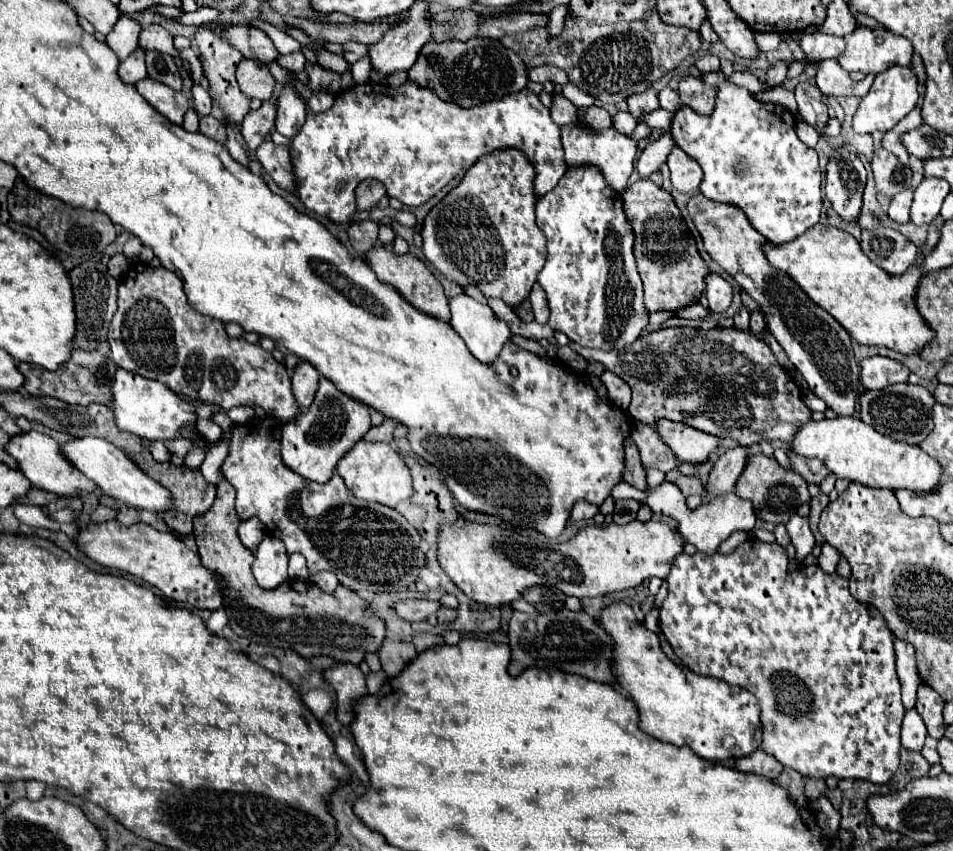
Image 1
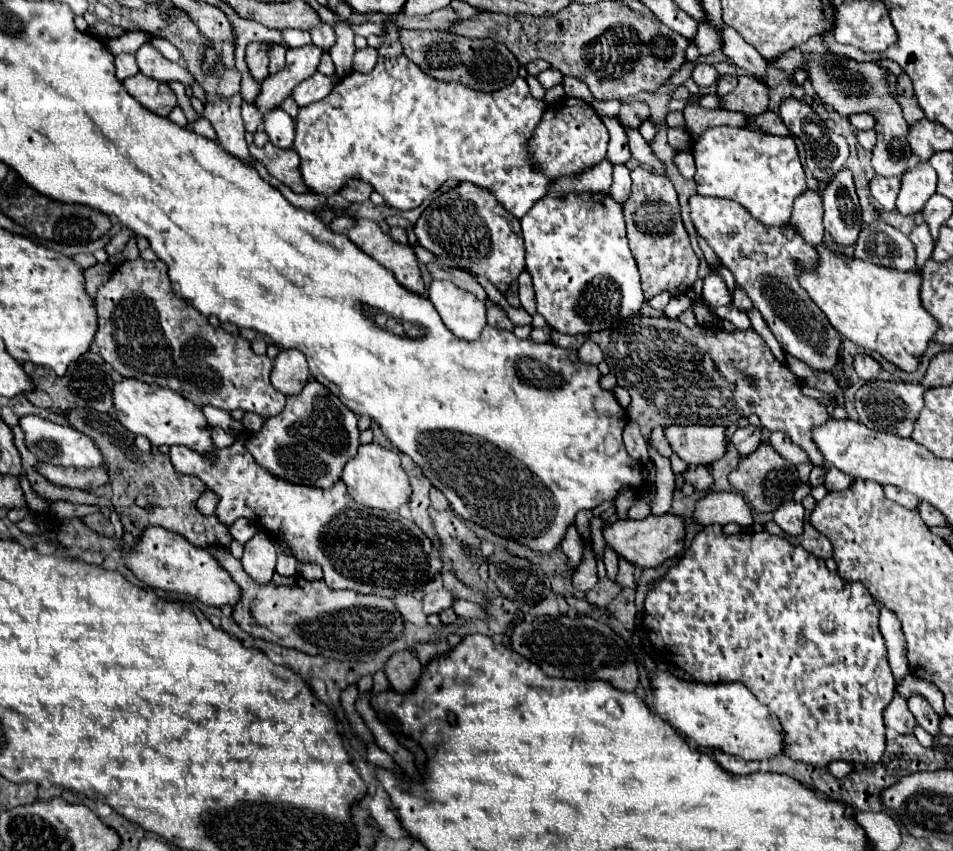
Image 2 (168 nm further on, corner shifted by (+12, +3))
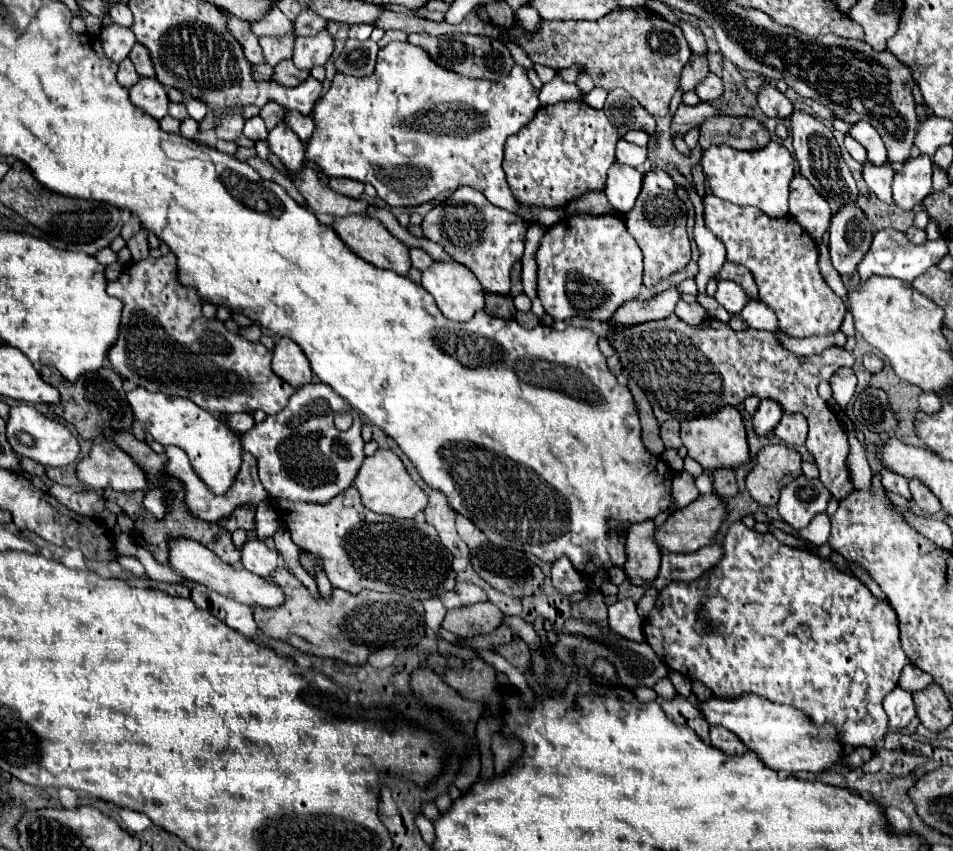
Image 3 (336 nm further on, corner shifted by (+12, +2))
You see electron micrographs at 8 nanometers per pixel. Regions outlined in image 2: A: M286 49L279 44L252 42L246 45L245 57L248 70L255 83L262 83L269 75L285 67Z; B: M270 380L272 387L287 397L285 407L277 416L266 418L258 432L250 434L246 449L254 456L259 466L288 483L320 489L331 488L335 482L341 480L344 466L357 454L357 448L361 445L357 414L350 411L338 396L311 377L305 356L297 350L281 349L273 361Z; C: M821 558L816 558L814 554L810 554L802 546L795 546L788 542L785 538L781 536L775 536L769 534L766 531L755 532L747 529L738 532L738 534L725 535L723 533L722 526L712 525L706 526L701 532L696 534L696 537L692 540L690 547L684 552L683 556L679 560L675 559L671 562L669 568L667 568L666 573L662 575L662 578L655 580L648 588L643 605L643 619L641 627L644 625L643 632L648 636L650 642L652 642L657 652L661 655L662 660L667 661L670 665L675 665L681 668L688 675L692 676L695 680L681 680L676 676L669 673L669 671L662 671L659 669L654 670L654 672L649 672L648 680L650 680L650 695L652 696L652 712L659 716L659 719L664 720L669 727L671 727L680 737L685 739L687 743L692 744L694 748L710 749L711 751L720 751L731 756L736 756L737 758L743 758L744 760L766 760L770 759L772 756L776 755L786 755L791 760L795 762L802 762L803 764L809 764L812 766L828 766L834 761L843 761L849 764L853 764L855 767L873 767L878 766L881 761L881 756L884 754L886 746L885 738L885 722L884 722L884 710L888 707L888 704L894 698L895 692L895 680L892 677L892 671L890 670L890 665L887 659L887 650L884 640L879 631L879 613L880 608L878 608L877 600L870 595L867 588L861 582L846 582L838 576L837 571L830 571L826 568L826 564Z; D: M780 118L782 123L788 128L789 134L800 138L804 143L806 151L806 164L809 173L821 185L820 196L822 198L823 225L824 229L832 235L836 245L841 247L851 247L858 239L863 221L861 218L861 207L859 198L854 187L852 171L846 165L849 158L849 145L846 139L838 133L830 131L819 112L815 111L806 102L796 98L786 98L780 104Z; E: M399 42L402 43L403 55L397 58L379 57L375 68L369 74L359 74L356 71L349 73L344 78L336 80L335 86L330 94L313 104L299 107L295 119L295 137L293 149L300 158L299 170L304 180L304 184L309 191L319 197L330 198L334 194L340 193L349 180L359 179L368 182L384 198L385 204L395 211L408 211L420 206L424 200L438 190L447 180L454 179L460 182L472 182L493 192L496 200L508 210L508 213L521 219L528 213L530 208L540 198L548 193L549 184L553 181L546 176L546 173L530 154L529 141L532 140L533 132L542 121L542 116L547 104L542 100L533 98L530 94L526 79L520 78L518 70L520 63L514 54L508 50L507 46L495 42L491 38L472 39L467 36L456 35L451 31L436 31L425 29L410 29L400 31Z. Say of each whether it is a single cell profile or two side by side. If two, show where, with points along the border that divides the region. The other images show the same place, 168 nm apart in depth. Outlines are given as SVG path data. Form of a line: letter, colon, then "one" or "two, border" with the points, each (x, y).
A: two, border (268, 44), (266, 50), (269, 74)
B: two, border (311, 377), (299, 392), (287, 397)
C: two, border (695, 682), (740, 681), (778, 720), (782, 733), (783, 753)
D: two, border (844, 168), (832, 178), (822, 189)
E: two, border (403, 55), (431, 77), (455, 81), (477, 91), (493, 91), (518, 77)

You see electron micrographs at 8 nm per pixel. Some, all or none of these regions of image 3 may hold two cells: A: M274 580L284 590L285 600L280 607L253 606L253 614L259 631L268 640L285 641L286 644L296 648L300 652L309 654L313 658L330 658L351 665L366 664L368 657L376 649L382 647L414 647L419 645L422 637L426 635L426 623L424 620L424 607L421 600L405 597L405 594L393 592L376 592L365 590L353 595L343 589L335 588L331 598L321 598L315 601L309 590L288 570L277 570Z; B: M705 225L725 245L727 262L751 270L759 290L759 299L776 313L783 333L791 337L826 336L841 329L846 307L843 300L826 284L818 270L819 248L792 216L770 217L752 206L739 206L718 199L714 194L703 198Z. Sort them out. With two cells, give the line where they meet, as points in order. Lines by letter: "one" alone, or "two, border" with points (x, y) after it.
A: one
B: one

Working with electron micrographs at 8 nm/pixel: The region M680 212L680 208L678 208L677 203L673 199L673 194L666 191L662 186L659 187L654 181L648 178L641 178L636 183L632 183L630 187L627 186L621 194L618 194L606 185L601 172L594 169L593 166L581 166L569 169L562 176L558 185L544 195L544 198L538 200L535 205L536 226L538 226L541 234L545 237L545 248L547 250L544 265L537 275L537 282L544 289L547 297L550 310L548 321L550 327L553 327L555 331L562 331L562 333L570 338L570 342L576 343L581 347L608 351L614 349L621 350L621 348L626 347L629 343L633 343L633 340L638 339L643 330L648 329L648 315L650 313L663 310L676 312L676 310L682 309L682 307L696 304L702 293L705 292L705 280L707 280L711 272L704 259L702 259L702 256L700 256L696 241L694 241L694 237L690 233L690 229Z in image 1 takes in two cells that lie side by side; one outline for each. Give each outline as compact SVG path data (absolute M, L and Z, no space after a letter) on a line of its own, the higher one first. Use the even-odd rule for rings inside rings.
M593 166L575 167L562 176L552 191L537 201L535 221L545 237L547 250L537 282L547 297L550 327L562 331L570 342L586 348L621 350L638 339L649 327L650 312L644 304L643 283L633 252L634 231L624 213L621 194L610 189L601 172Z
M641 178L636 183L632 183L630 187L627 186L621 192L621 196L624 213L634 231L633 252L638 274L640 274L643 283L643 299L646 309L650 313L663 310L676 312L676 310L682 309L682 307L696 304L702 293L705 292L705 280L707 280L711 272L698 252L696 241L694 241L694 237L690 233L682 213L680 213L680 208L678 208L677 203L673 199L673 194L666 191L662 186L659 187L654 181L648 178Z

